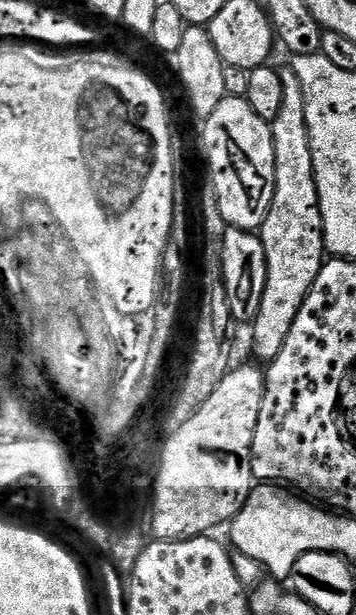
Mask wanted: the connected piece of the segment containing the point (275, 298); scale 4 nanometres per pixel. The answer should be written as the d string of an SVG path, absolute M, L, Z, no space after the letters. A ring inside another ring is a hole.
M290 66L280 71L279 78L283 93L281 111L277 114L277 118L269 121L273 134L275 189L273 202L269 206L269 214L265 214L265 222L261 229L268 272L265 278L264 294L261 295L261 310L257 310L257 318L249 328L251 344L255 347L256 358L254 359L263 360L259 362L270 362L277 358L277 354L281 354L281 346L285 346L285 338L289 338L289 330L293 327L293 318L297 318L313 282L317 282L317 274L323 269L325 263L321 202L317 194L317 182L313 170L313 150L309 146L309 126L305 122L305 94L301 94L301 82L297 82L297 74Z

